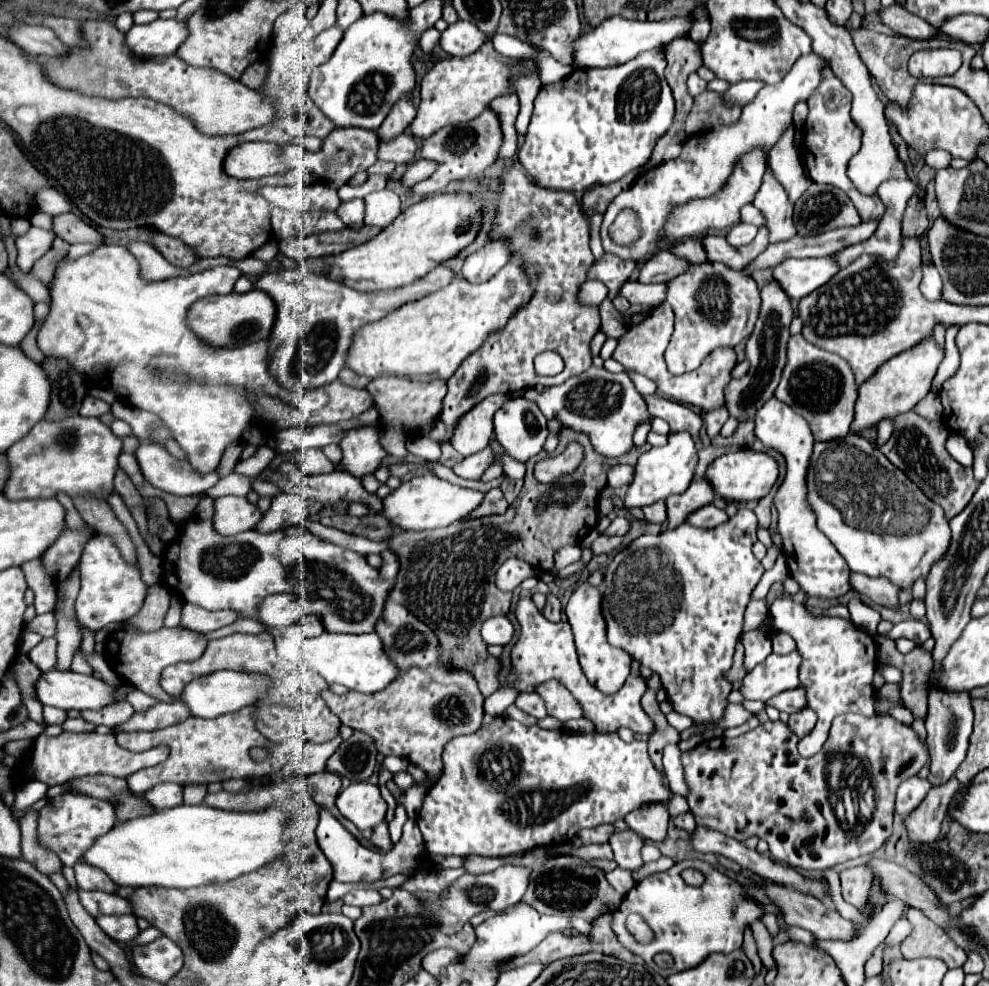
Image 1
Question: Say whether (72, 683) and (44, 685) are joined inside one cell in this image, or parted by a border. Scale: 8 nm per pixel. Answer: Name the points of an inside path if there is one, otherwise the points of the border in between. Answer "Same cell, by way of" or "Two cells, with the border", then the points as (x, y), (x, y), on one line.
Same cell, by way of (61, 688)

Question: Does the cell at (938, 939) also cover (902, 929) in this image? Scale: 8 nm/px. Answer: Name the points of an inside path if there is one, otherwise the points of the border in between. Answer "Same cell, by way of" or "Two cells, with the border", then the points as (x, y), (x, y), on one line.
Two cells, with the border (901, 945), (913, 932), (911, 921), (909, 921), (908, 917), (904, 916)

